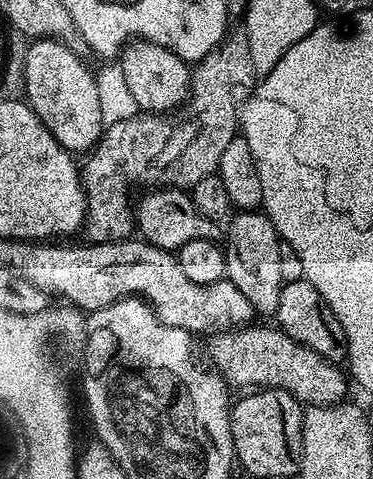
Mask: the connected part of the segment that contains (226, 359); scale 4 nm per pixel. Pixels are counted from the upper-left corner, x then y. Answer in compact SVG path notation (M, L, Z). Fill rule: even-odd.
M242 326L214 335L209 344L212 367L230 389L260 390L278 388L291 394L302 405L339 404L346 399L345 391L351 388L346 373L336 363L324 360L315 350L307 350L292 340L280 327L253 328ZM346 380L346 381L345 381Z

